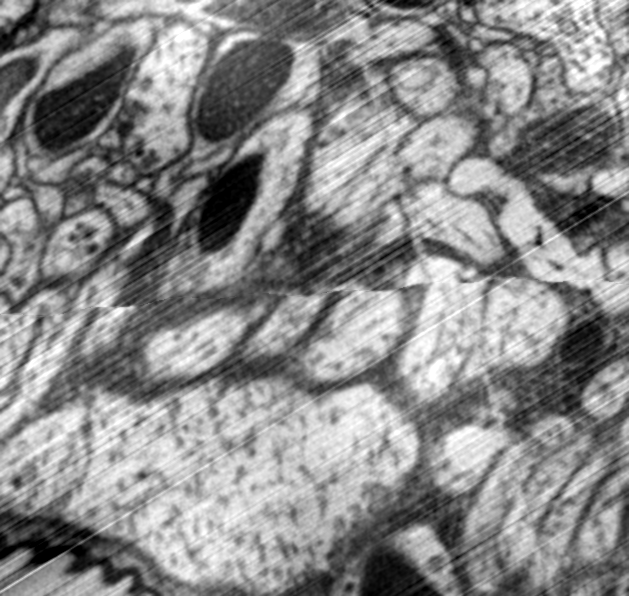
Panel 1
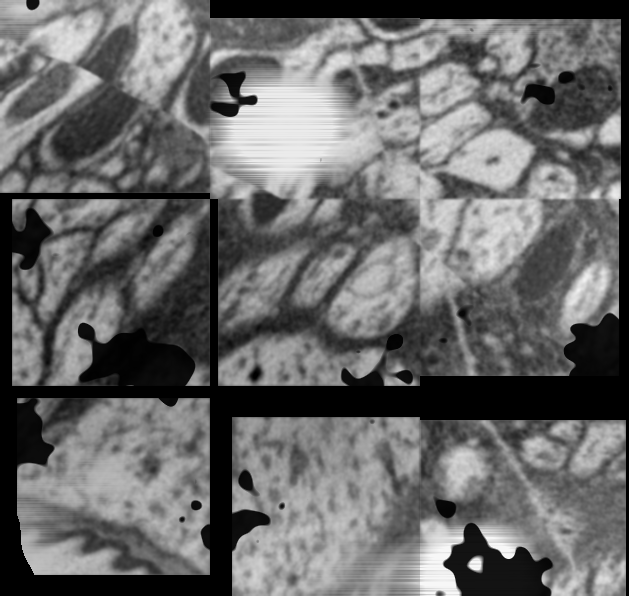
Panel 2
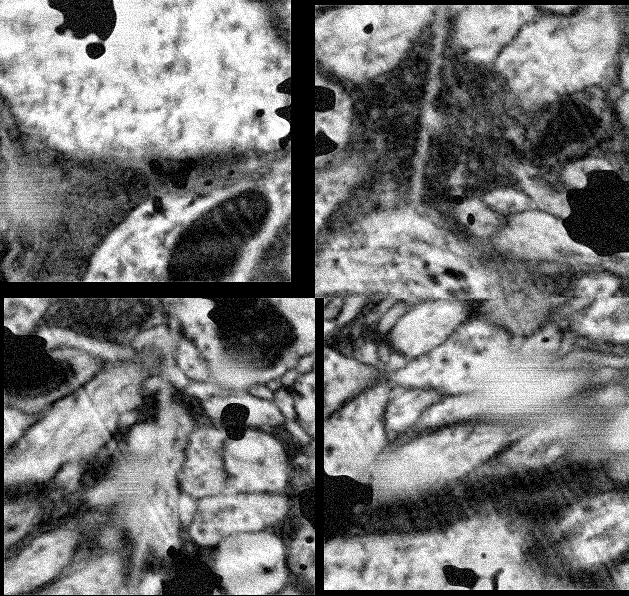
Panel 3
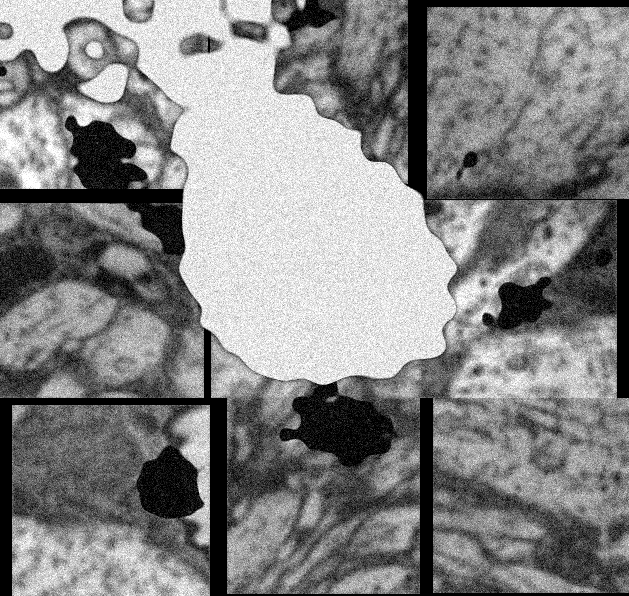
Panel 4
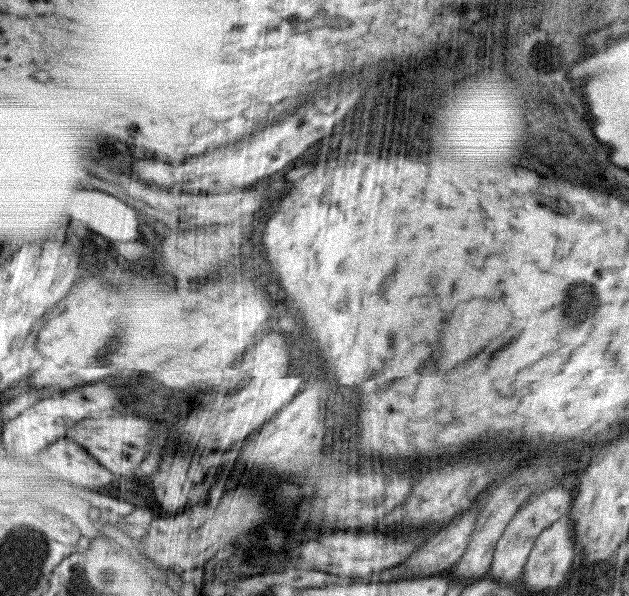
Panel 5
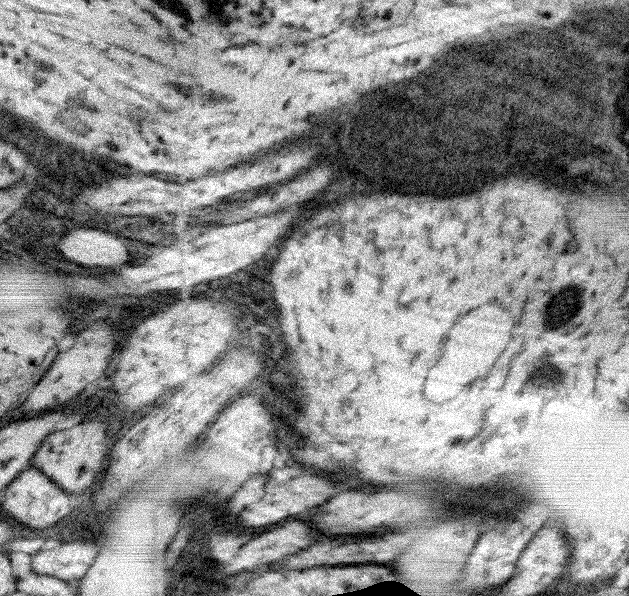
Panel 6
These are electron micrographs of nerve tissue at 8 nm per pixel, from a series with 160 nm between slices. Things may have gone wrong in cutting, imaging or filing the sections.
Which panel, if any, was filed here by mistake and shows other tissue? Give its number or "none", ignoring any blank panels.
none

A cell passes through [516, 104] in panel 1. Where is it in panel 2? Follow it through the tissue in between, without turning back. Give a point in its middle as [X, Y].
[513, 43]

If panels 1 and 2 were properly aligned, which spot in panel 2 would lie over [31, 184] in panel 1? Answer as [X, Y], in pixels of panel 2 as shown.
[49, 214]

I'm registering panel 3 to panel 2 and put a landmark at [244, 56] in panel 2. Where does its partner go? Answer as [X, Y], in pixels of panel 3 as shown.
[73, 348]

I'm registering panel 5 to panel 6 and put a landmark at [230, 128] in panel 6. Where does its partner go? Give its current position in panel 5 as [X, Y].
[216, 121]

